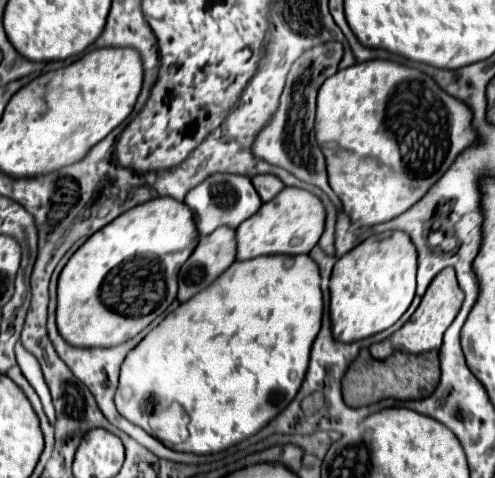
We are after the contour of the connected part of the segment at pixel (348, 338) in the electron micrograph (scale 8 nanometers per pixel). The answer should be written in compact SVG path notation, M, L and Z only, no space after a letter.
M385 232L383 236L369 236L365 242L355 246L351 252L347 252L343 258L339 258L333 266L329 292L331 292L331 332L337 342L351 344L363 338L369 338L377 332L383 332L391 328L411 306L415 296L415 268L417 268L417 256L415 246L411 246L411 240L405 232Z

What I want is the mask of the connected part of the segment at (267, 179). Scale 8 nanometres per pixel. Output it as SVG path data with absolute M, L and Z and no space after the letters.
M263 174L263 176L255 176L255 178L251 178L253 180L253 186L255 186L255 190L259 192L259 196L261 196L261 200L263 202L269 202L269 200L273 200L285 186L283 186L283 182L279 180L279 178L275 178L275 176L271 176L271 174Z

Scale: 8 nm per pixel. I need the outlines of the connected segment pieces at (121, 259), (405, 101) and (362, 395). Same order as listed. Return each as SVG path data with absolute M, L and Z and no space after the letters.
M155 198L121 214L111 224L95 232L65 264L57 284L57 328L63 340L79 348L119 346L157 316L161 316L177 296L177 274L199 242L199 234L187 204L171 198Z
M369 60L339 70L323 82L317 96L315 132L327 158L329 186L339 196L353 228L375 226L397 218L417 204L453 160L471 146L477 134L471 128L471 110L445 94L427 74L391 60Z
M367 348L355 358L347 374L343 376L343 400L351 408L369 406L383 398L395 400L419 400L431 396L435 386L439 384L439 352L427 352L419 356L411 356L407 352L393 352L391 358L375 360Z

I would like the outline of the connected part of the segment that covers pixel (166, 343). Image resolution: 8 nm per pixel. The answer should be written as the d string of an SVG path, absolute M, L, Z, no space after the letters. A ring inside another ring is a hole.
M259 256L259 260L247 260L247 262L233 262L209 288L205 288L203 292L195 294L191 300L183 302L177 310L173 310L169 316L165 316L165 320L155 326L125 358L123 366L121 366L121 376L119 376L119 386L115 392L115 406L117 412L121 416L125 416L129 422L137 424L143 428L143 418L145 418L145 409L147 406L153 406L153 410L149 415L149 425L151 435L160 442L173 450L183 450L183 452L191 452L191 454L215 454L221 450L227 450L239 442L243 442L245 438L249 438L251 434L257 434L267 420L275 418L297 394L305 372L307 372L307 364L309 364L309 350L311 344L321 328L321 316L323 316L323 298L321 298L321 278L319 278L319 268L317 264L309 258L309 256ZM181 358L181 368L177 368L173 362L177 362Z

